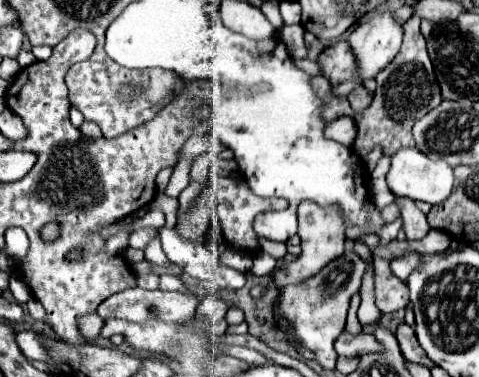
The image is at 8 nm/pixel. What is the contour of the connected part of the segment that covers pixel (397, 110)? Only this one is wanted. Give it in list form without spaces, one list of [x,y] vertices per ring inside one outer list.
[[[412,16],[410,20],[406,20],[402,48],[396,54],[396,58],[376,76],[376,82],[378,82],[378,86],[376,86],[372,104],[366,110],[362,110],[360,114],[356,114],[350,108],[350,102],[346,98],[332,94],[332,86],[324,76],[312,78],[312,86],[314,86],[316,94],[320,98],[324,98],[324,102],[326,102],[326,106],[324,106],[324,118],[326,120],[336,120],[342,114],[352,116],[356,120],[358,136],[356,136],[356,142],[354,142],[354,152],[360,154],[360,156],[370,154],[374,150],[374,146],[380,146],[386,156],[396,154],[396,150],[400,150],[400,148],[414,146],[416,142],[412,138],[412,126],[428,110],[436,108],[444,100],[442,94],[440,94],[440,86],[436,82],[436,76],[434,76],[434,66],[432,66],[430,56],[426,52],[424,36],[420,34],[420,18]]]

